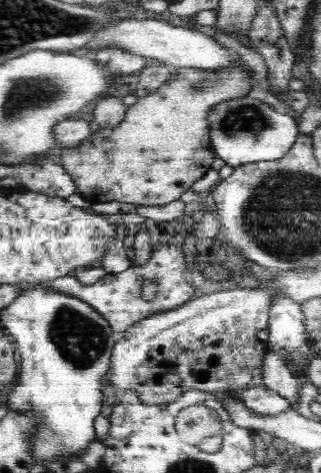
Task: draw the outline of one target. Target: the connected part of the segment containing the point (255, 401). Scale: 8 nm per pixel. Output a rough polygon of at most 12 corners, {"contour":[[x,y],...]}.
{"contour":[[264,385],[242,390],[240,400],[262,415],[290,408],[286,398]]}

